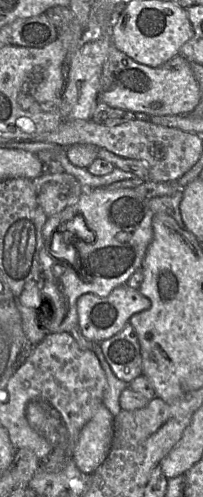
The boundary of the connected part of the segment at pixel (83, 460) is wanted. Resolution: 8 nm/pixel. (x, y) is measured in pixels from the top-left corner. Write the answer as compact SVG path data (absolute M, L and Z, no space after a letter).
M102 404L82 428L73 452L73 460L81 472L92 474L106 460L114 436L114 418Z

